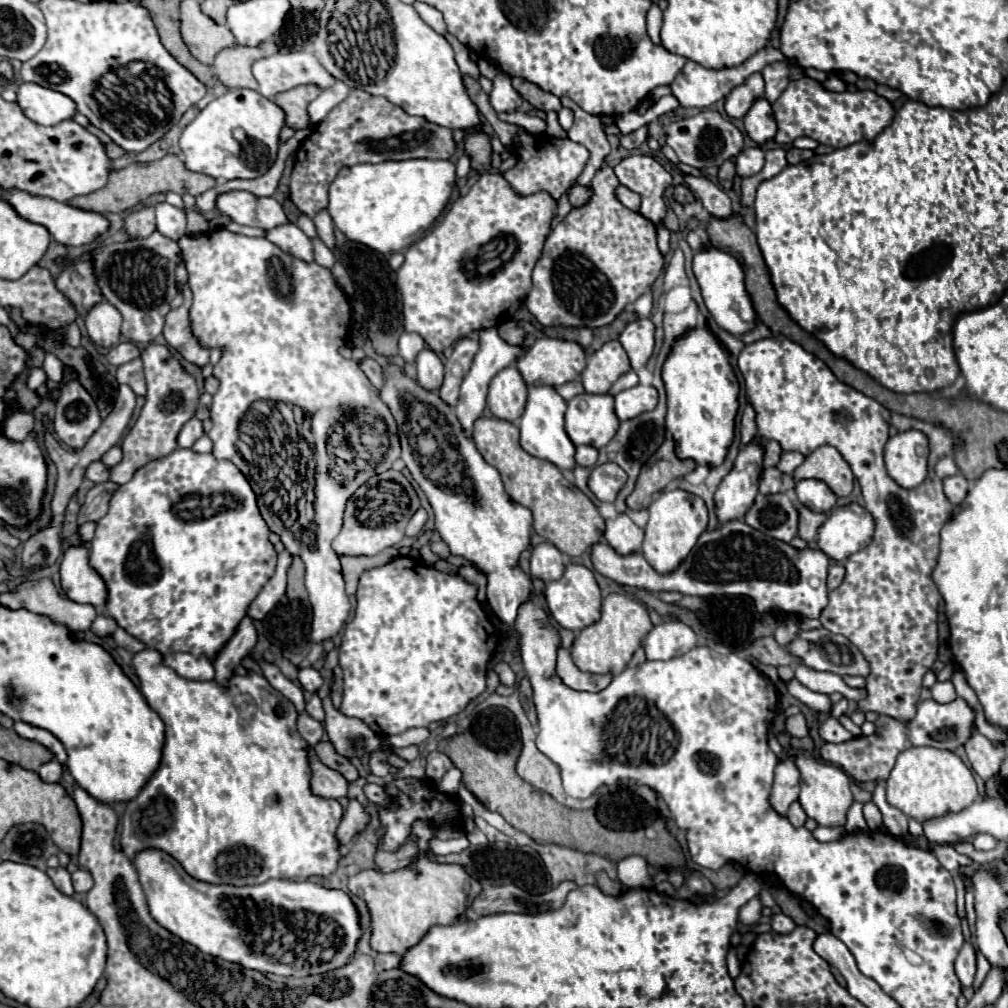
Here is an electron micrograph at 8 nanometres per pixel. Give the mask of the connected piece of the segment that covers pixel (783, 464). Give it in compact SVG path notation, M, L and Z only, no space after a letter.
M785 451L783 455L781 455L781 459L779 459L779 463L777 463L777 469L779 471L783 471L783 473L787 473L787 475L791 475L801 463L803 463L803 455L801 453L789 453L789 451Z

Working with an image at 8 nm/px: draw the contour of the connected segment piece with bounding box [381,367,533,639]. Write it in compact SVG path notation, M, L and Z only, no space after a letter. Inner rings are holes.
M397 367L385 369L383 377L385 377L385 387L381 389L381 399L389 405L399 425L399 437L401 437L401 447L403 447L401 459L405 461L413 479L425 491L433 507L437 533L447 543L451 555L459 555L471 561L481 573L485 573L487 605L505 625L509 625L511 635L519 639L519 631L515 631L515 619L517 619L519 607L531 599L531 579L519 565L521 553L529 547L529 537L531 537L531 527L533 527L531 511L515 503L507 495L499 471L485 463L481 453L475 449L475 443L463 435L461 425L455 417L455 411L449 405L445 405L437 393L425 391L415 381L405 377Z

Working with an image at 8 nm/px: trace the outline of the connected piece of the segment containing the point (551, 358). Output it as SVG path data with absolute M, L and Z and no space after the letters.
M537 339L523 357L517 359L517 369L527 383L565 385L575 381L587 365L585 351L575 341Z

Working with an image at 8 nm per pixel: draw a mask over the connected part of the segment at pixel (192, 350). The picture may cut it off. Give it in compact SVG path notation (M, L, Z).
M179 283L177 289L183 293L183 305L169 311L165 317L163 337L171 349L175 349L185 361L203 367L209 361L209 349L203 349L189 331L189 305L191 305L191 291L187 283Z

